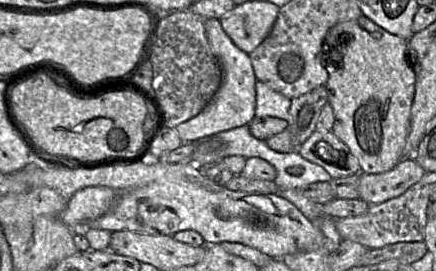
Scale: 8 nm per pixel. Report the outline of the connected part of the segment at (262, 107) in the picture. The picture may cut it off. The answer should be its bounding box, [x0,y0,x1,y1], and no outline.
[255,80,291,120]

